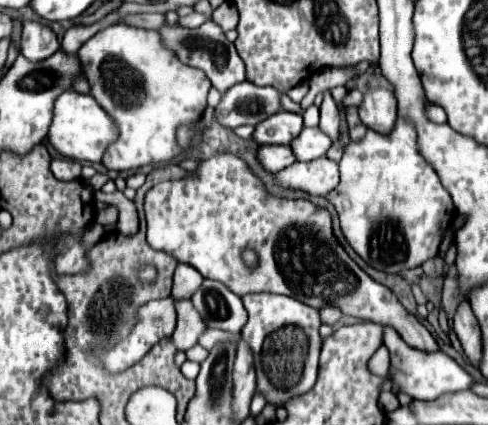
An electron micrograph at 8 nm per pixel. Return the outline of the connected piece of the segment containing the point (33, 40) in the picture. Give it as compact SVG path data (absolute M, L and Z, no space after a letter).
M36 21L24 23L22 31L22 43L20 43L20 53L28 61L44 61L50 55L54 55L60 49L60 43L50 27L44 27Z

